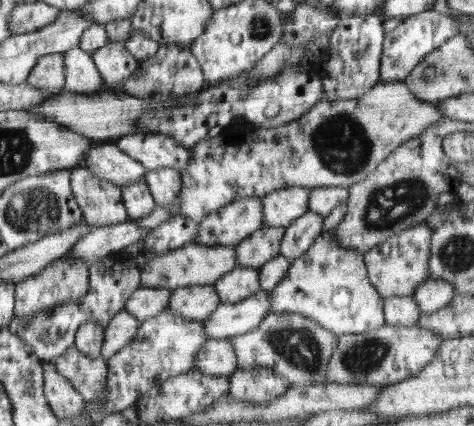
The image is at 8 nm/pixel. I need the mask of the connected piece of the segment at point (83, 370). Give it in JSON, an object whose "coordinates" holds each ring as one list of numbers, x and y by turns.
{"coordinates":[[72,344,61,356,52,360,56,364,57,371,72,381,77,392,80,392,81,396,84,397,85,402,105,399,103,391,105,391,105,385,107,385,107,358,103,358,101,355,99,357,89,357,89,355,81,353,75,344]]}

